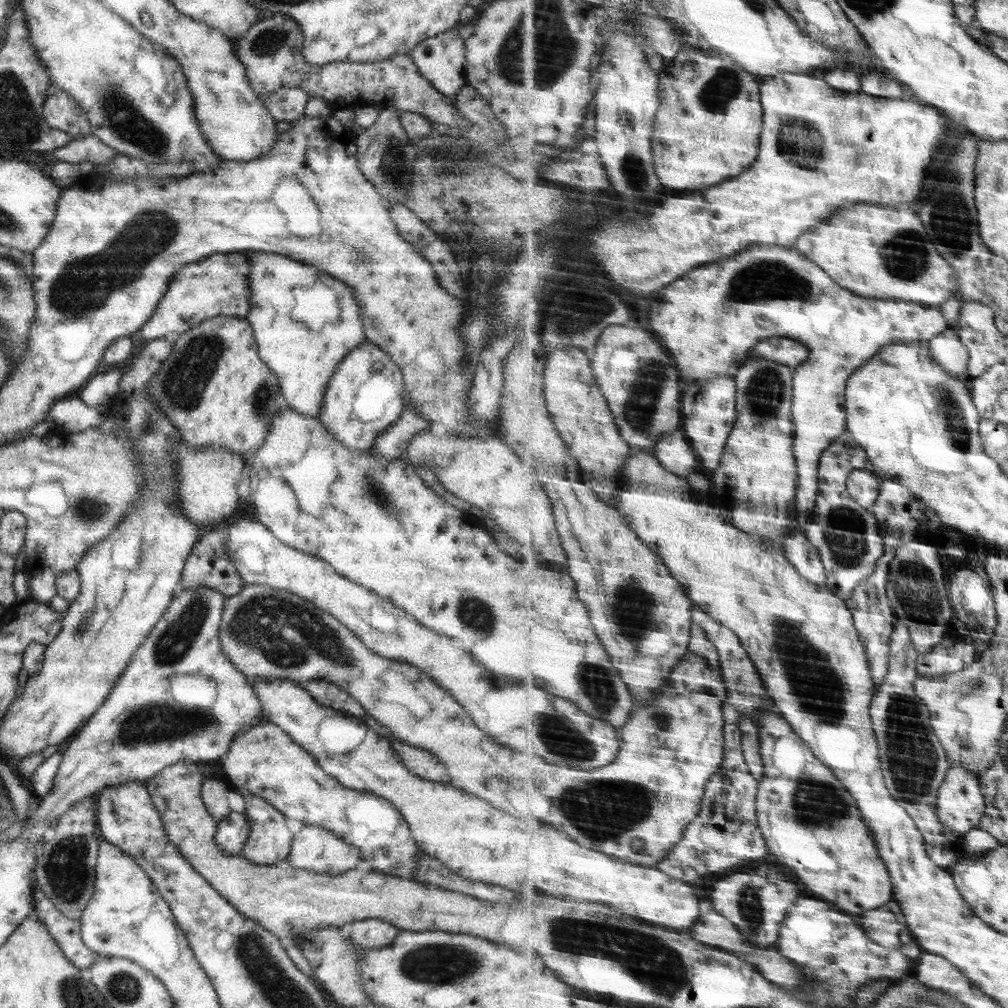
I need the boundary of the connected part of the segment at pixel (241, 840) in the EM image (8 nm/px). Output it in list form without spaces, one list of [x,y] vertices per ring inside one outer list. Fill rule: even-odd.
[[[230,811],[218,823],[216,843],[224,853],[238,855],[244,843],[248,840],[248,834],[250,834],[250,821],[248,821],[246,813],[244,811]]]

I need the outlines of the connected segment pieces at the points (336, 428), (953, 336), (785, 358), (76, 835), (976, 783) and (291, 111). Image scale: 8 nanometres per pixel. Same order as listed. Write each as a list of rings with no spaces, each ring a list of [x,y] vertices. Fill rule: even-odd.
[[[366,340],[362,342],[360,346],[356,346],[354,350],[350,350],[344,360],[340,362],[338,370],[333,373],[330,382],[328,382],[328,388],[324,392],[324,402],[322,402],[322,408],[320,408],[320,416],[318,419],[322,425],[331,432],[346,449],[357,450],[358,454],[364,454],[370,452],[372,449],[374,440],[381,434],[382,431],[387,430],[392,423],[398,422],[398,417],[402,416],[404,411],[404,401],[406,397],[406,389],[403,383],[403,374],[400,367],[392,361],[391,356],[386,354],[380,347],[376,346],[371,341]],[[374,374],[386,374],[392,376],[392,382],[394,382],[394,398],[390,398],[390,406],[394,406],[394,414],[384,414],[384,418],[376,424],[374,420],[372,422],[362,422],[354,416],[352,412],[352,404],[354,404],[354,396],[356,396],[356,390],[368,382]]]
[[[949,328],[945,333],[939,334],[930,341],[930,347],[934,361],[938,361],[954,377],[964,379],[971,384],[971,354],[956,330]]]
[[[770,337],[754,347],[754,359],[768,359],[796,368],[810,358],[810,348],[798,340],[786,337]]]
[[[84,797],[70,805],[54,822],[48,840],[36,856],[34,877],[40,889],[50,898],[54,907],[70,919],[79,920],[83,911],[92,900],[96,882],[96,864],[99,841],[96,837],[96,810],[88,809],[88,804],[95,803],[92,797]]]
[[[951,765],[939,795],[938,815],[956,833],[968,834],[982,826],[987,800],[976,771],[966,765]]]
[[[280,88],[262,98],[268,114],[278,121],[291,123],[301,117],[306,110],[309,96],[302,88]]]

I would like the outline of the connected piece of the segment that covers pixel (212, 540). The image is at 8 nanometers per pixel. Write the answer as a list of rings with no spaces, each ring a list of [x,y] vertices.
[[[224,529],[199,533],[199,540],[190,551],[186,560],[182,578],[178,584],[178,591],[204,584],[208,587],[218,589],[220,593],[226,596],[230,596],[238,594],[240,590],[245,588],[247,585],[246,581],[238,574],[233,560],[226,553],[226,547],[224,547],[226,536],[228,536],[228,533],[224,533]]]

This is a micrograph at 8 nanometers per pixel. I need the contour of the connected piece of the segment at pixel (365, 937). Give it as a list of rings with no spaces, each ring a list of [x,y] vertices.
[[[365,919],[351,922],[351,943],[359,950],[377,950],[391,944],[400,930],[382,919]]]

